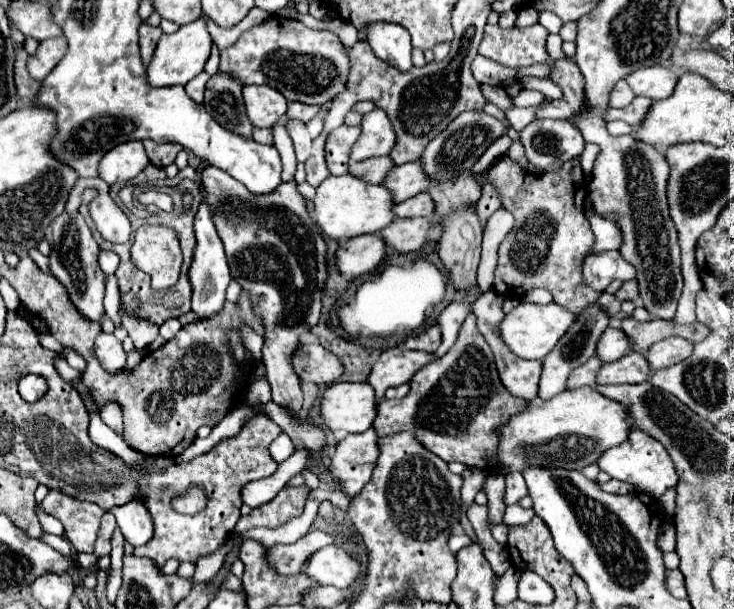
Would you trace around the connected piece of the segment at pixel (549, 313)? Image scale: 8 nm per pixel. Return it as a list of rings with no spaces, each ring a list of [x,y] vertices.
[[[520,301],[518,307],[504,317],[500,323],[500,335],[504,343],[512,349],[522,359],[544,359],[548,351],[566,335],[566,331],[574,325],[578,319],[576,313],[568,311],[566,307],[558,303],[548,303],[548,305],[534,305],[534,303],[524,303]]]

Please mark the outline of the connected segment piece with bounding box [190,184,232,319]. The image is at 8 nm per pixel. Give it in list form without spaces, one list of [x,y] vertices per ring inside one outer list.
[[[200,184],[200,191],[202,202],[194,217],[194,231],[198,245],[196,245],[194,263],[190,267],[190,279],[192,279],[192,311],[200,319],[204,319],[204,317],[212,317],[216,311],[222,309],[224,299],[226,299],[226,287],[228,287],[232,275],[230,275],[230,267],[226,263],[224,245],[222,245],[222,241],[218,237],[218,231],[214,226],[213,213],[207,204],[206,193],[202,184]]]

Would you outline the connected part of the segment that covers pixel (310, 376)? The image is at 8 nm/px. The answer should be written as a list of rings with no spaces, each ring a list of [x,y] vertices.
[[[302,345],[294,357],[294,371],[302,381],[328,387],[344,373],[344,363],[322,345]]]

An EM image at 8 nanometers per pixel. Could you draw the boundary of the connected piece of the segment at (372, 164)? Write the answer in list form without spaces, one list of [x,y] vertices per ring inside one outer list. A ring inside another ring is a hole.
[[[386,155],[386,157],[366,159],[360,163],[350,163],[348,173],[356,175],[360,179],[368,179],[368,183],[382,183],[392,167],[394,167],[394,161],[390,155]]]

